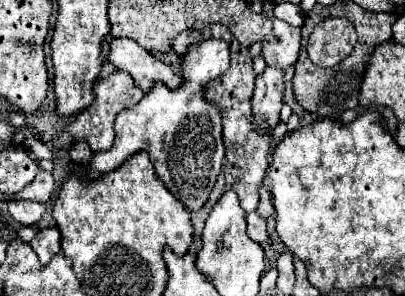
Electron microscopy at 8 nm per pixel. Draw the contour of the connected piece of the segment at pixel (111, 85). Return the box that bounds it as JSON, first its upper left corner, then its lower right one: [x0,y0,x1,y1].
[53,70,143,154]

